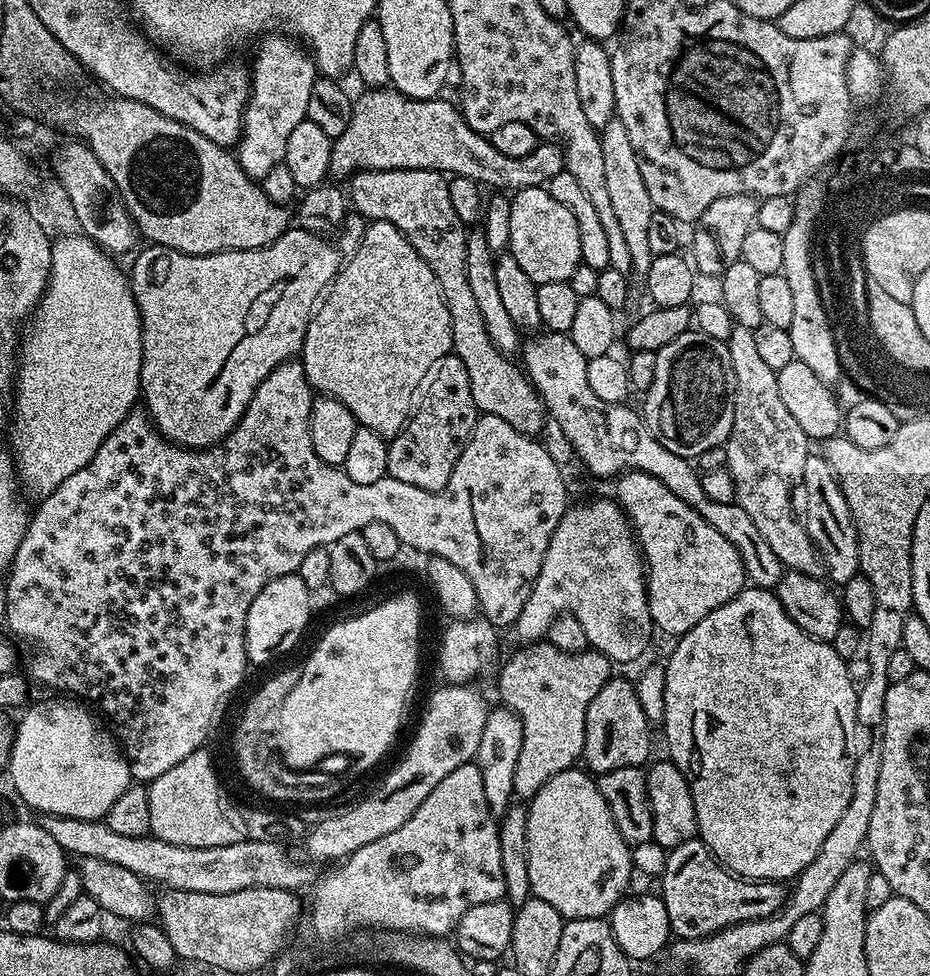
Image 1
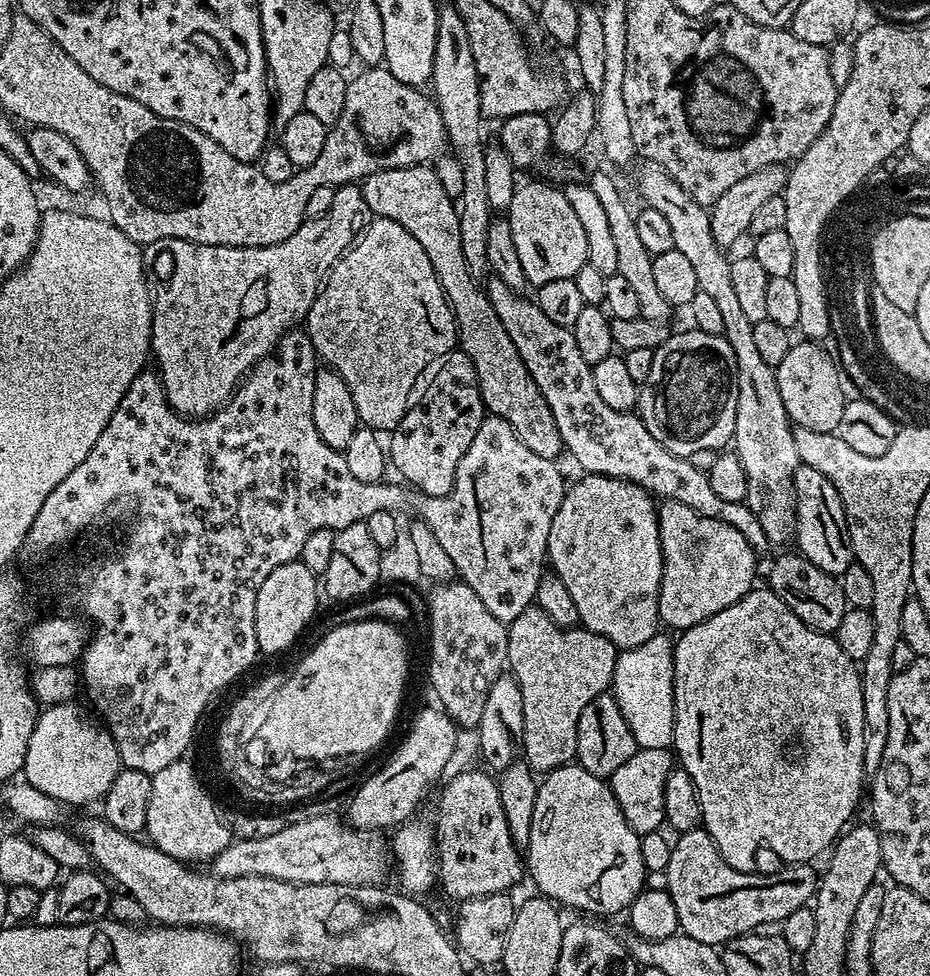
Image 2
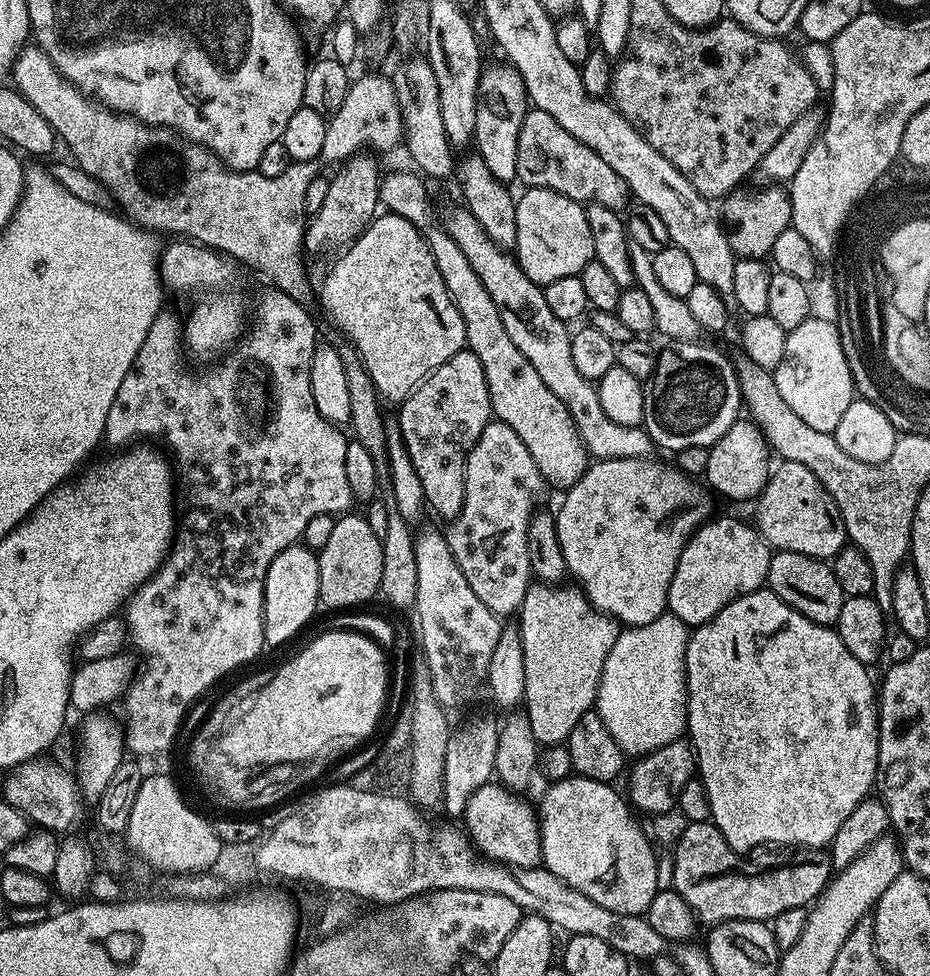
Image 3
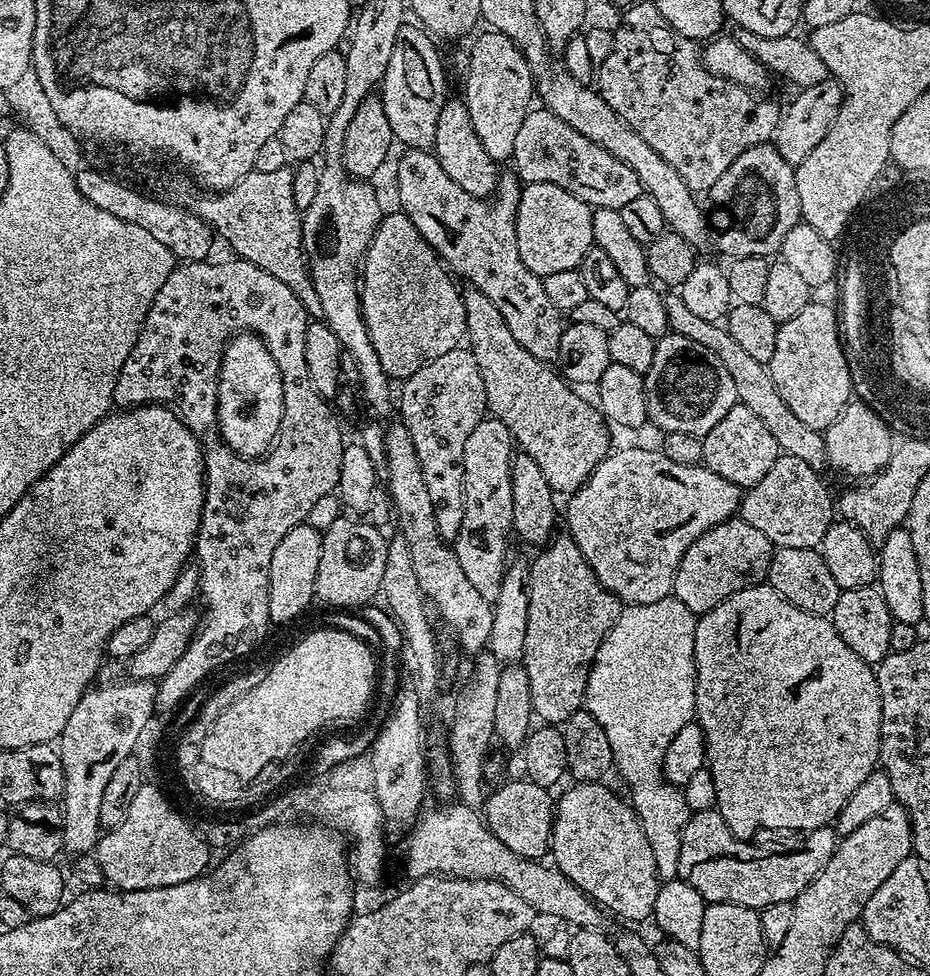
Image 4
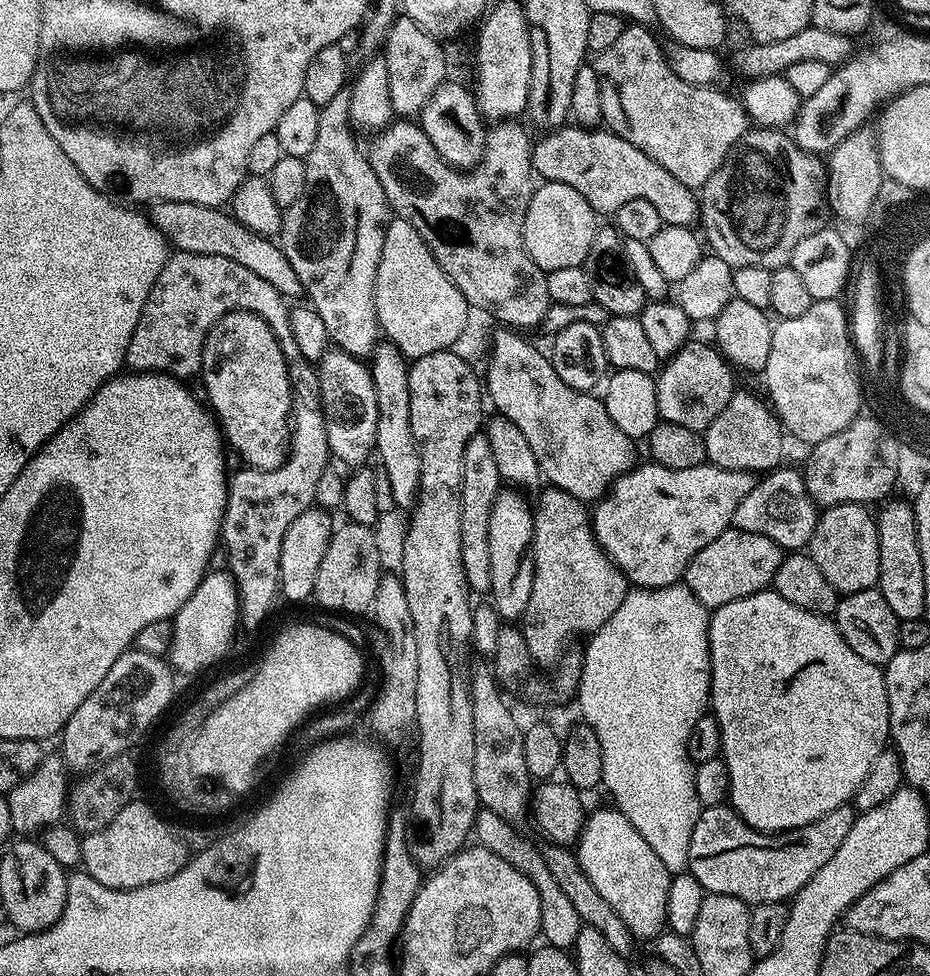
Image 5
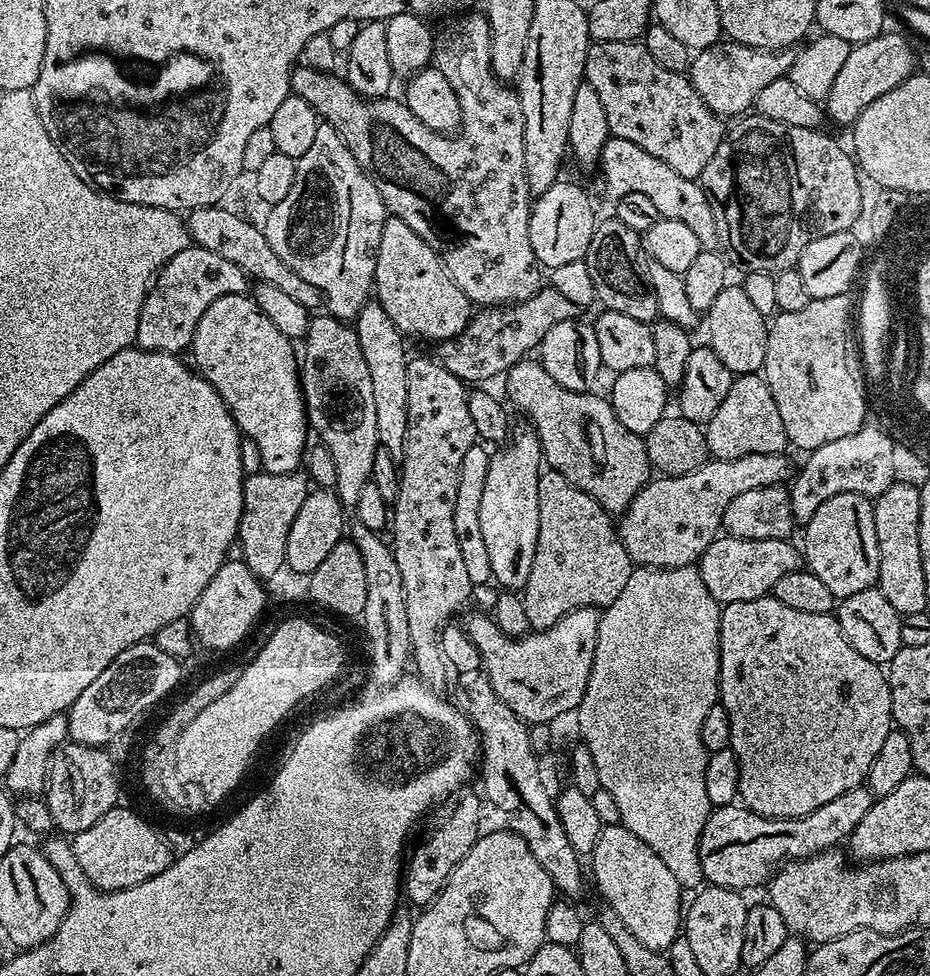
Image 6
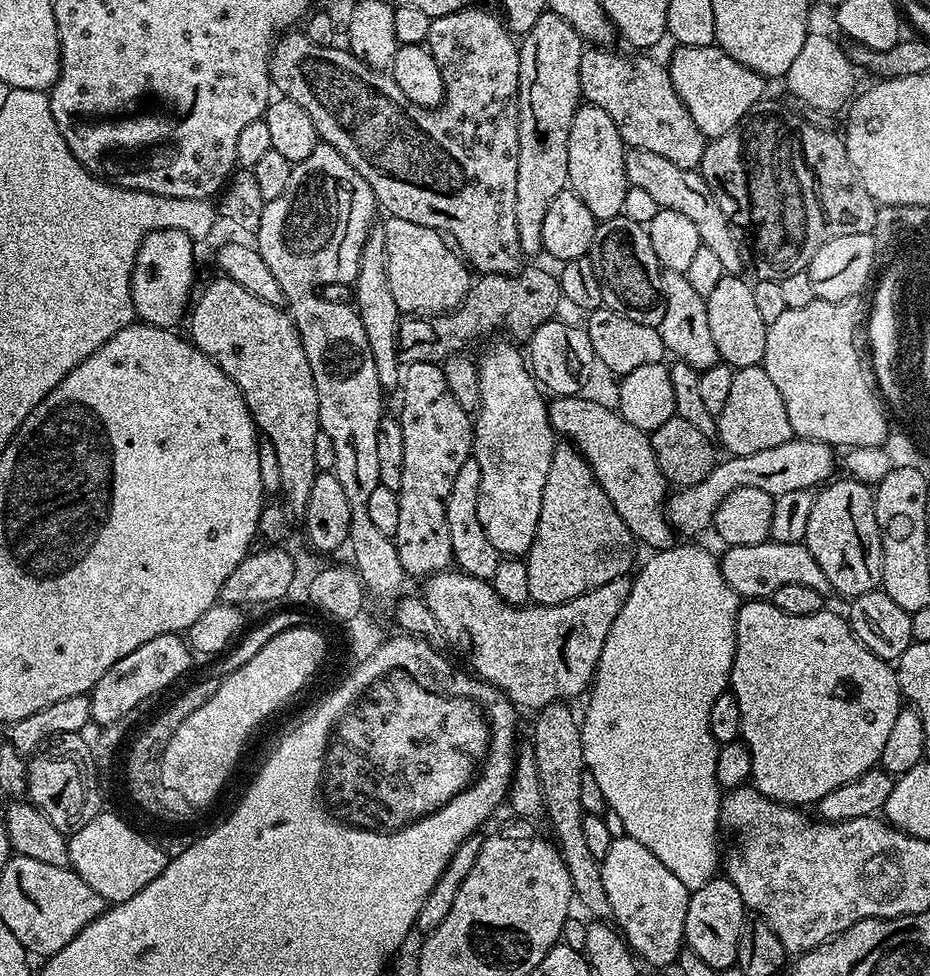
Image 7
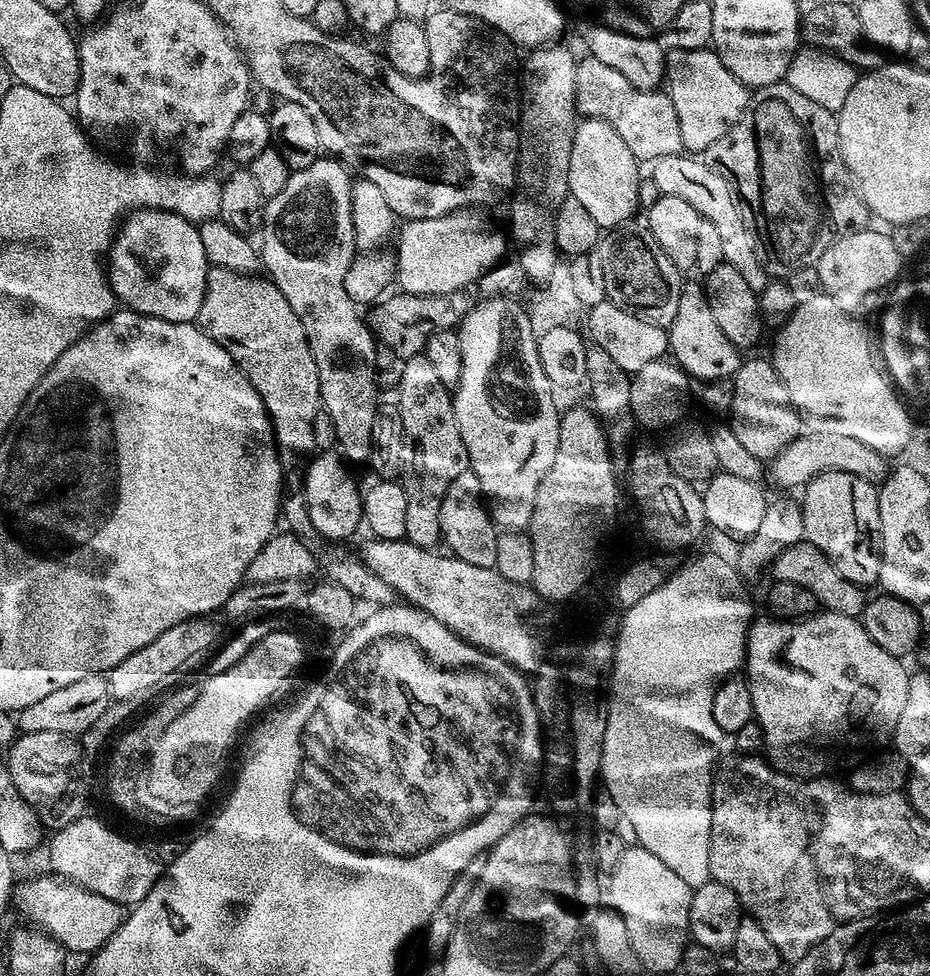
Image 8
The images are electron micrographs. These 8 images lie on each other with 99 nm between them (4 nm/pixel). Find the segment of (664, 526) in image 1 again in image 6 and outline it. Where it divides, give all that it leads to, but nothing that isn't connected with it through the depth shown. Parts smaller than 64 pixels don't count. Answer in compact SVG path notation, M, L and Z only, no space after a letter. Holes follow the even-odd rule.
M721 534L710 542L710 546L706 546L706 550L700 556L700 577L721 606L769 595L774 582L778 582L782 574L790 574L801 567L801 549L797 545L795 548L792 543L791 539L751 540Z

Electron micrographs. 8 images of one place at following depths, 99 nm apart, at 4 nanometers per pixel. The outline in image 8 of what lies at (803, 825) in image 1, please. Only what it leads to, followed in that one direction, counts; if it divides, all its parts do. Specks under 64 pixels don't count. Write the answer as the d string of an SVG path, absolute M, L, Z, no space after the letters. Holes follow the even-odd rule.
M827 610L817 611L803 620L786 620L783 618L771 618L772 620L753 619L748 626L748 645L744 651L743 671L750 686L750 702L752 703L752 715L757 724L762 726L764 735L763 751L772 767L787 772L796 778L815 778L829 771L831 764L836 764L851 748L860 748L871 740L887 741L891 737L894 726L898 726L898 718L906 707L906 690L908 689L909 669L904 669L905 661L894 654L886 654L870 634L866 634L863 623L855 616L838 614Z

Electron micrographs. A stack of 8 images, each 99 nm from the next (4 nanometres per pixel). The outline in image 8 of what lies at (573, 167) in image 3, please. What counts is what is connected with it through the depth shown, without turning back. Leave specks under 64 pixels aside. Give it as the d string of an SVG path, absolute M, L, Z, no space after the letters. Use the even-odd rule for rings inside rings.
M692 154L667 156L655 161L651 168L650 179L654 182L654 186L658 186L661 196L683 198L685 202L690 202L690 206L694 206L694 210L698 210L700 216L709 220L714 230L718 230L724 263L734 266L734 270L738 270L738 274L742 274L742 278L750 282L750 290L754 290L757 294L760 293L770 283L770 276L764 269L759 254L756 253L757 233L753 231L750 224L750 229L748 229L748 224L744 221L743 214L740 213L741 201L728 177L714 174L714 170L710 170L710 166L705 164L703 159Z

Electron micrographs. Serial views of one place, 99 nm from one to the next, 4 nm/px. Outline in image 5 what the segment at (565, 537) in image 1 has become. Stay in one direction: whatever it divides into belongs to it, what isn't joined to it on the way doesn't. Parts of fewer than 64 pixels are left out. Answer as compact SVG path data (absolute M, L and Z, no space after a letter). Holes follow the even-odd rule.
M655 462L647 463L637 463L623 476L617 476L612 487L595 501L590 519L596 541L636 588L665 588L681 583L694 554L698 554L702 546L718 538L718 534L733 527L734 510L738 510L738 502L742 502L742 498L750 494L757 477L751 472L720 468L717 464L707 462L688 469L667 468Z

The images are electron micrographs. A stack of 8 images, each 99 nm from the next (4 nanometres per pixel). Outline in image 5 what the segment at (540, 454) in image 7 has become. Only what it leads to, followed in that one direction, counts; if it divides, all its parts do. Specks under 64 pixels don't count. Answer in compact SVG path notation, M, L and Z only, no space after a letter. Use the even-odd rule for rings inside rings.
M516 490L497 492L490 510L490 603L504 622L516 622L523 617L526 602L530 602L530 586L534 586L534 558L529 554L534 512L529 501L527 504L519 495L523 496Z

